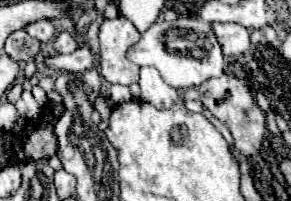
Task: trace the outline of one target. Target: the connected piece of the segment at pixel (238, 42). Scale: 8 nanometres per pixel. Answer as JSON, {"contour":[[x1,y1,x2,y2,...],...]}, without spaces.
{"contour":[[214,22,212,30,222,46,224,56,238,56,250,48,250,32,240,24]]}

